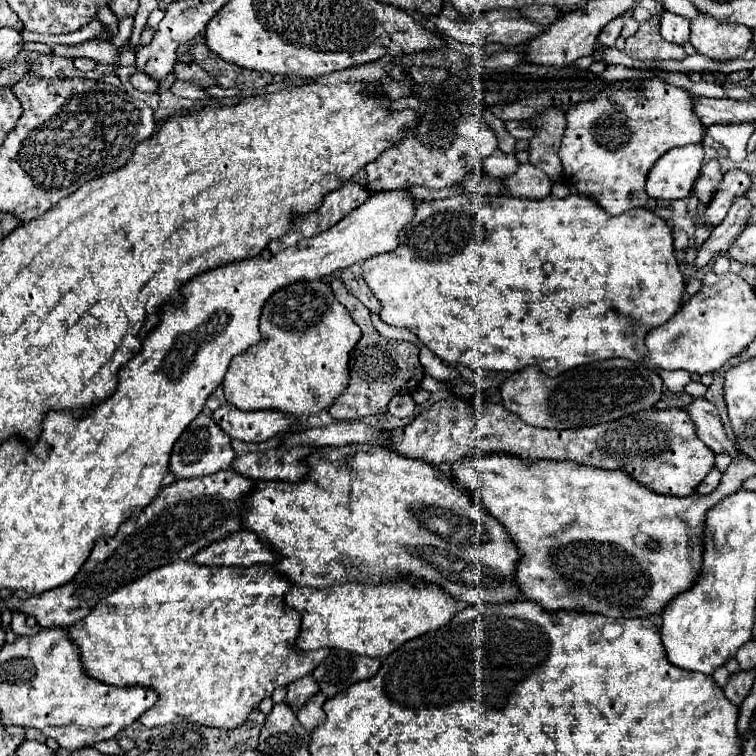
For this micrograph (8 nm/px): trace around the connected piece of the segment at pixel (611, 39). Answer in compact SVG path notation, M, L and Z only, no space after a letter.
M615 19L615 21L611 21L601 33L599 33L599 43L603 45L603 47L613 47L615 45L615 41L617 41L617 37L619 37L619 33L621 33L621 29L623 29L623 19Z

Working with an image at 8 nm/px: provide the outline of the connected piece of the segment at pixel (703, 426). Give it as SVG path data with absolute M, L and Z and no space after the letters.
M695 399L687 407L687 413L693 419L693 423L697 425L699 439L703 439L717 455L727 453L729 457L733 457L733 461L739 459L739 451L737 451L735 443L727 437L725 427L719 419L719 411L707 399Z

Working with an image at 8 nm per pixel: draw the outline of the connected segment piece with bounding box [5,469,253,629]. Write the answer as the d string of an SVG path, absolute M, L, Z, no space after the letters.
M223 469L213 475L203 475L197 479L177 479L161 489L161 495L149 503L139 515L131 515L113 537L97 539L91 557L85 561L81 571L65 585L51 591L33 595L25 601L17 597L5 599L11 611L23 611L33 615L41 627L69 627L81 621L101 599L109 597L113 591L127 583L133 583L141 575L163 567L165 563L191 559L199 549L209 543L241 531L239 513L243 509L243 495L253 487L249 477L233 469Z

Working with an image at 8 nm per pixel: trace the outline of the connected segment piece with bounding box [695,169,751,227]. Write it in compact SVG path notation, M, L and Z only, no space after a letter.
M731 169L731 171L727 171L727 173L723 175L723 181L721 181L721 185L717 187L717 191L715 191L711 203L707 205L707 211L695 217L697 223L699 223L699 225L707 223L707 225L713 225L713 227L719 225L719 223L725 219L725 215L727 215L731 203L733 203L737 197L745 195L749 187L751 187L751 177L749 177L747 173L743 173L741 169Z

